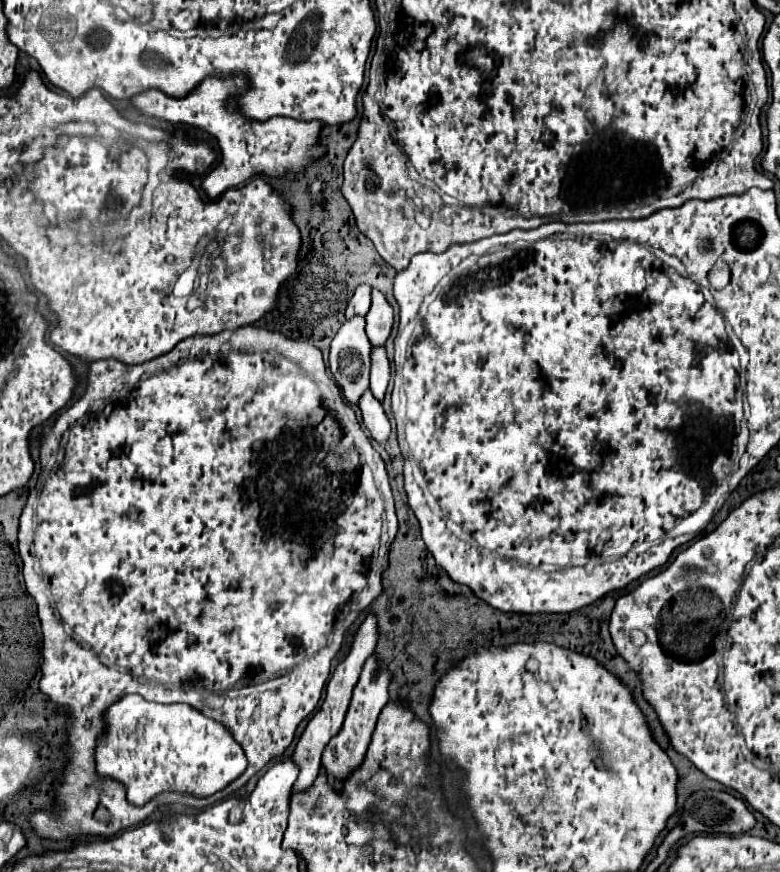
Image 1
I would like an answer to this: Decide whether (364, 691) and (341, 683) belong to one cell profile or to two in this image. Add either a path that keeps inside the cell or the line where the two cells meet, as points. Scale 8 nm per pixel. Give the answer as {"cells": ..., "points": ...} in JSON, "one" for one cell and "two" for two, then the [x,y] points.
{"cells":"two","points":[[332,738],[334,735],[337,735],[337,732],[340,732],[344,724],[352,693],[356,683],[358,683],[364,663],[374,653]]}

